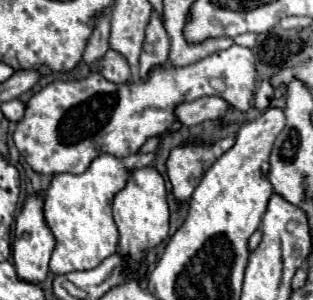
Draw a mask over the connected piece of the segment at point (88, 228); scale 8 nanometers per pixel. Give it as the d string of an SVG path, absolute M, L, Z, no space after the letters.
M136 153L126 159L116 159L112 155L100 155L92 165L80 173L60 173L52 179L46 191L44 217L48 227L56 237L56 247L50 259L50 271L54 275L66 275L80 269L92 269L100 265L112 251L118 249L118 229L112 217L112 199L120 187L124 187L128 175L136 167L150 165L156 153Z

